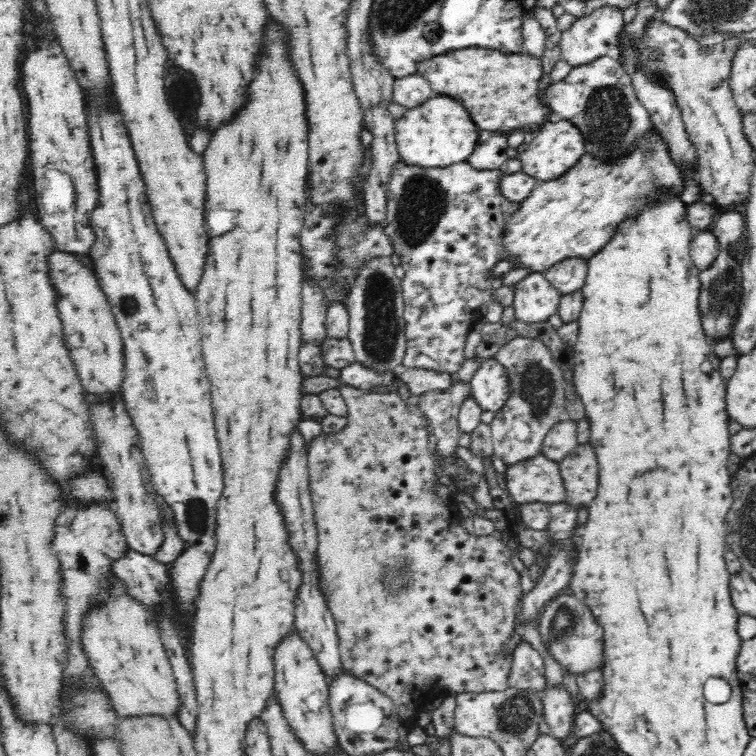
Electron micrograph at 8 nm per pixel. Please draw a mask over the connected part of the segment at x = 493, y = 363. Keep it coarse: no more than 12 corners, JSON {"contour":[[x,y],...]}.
{"contour":[[494,358],[478,366],[468,385],[483,412],[508,400],[507,373]]}

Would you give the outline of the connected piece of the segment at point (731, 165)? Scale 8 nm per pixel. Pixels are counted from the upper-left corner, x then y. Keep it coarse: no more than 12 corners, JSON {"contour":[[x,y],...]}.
{"contour":[[658,15],[612,54],[674,95],[700,184],[729,208],[755,167],[730,86],[737,33],[701,46]]}

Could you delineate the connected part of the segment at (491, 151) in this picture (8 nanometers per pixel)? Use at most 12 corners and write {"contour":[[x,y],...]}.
{"contour":[[479,131],[465,160],[476,170],[497,170],[508,160],[504,131]]}

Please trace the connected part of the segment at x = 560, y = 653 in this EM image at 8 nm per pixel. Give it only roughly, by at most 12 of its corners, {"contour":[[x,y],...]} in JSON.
{"contour":[[576,595],[535,627],[570,676],[604,670],[604,627]]}

